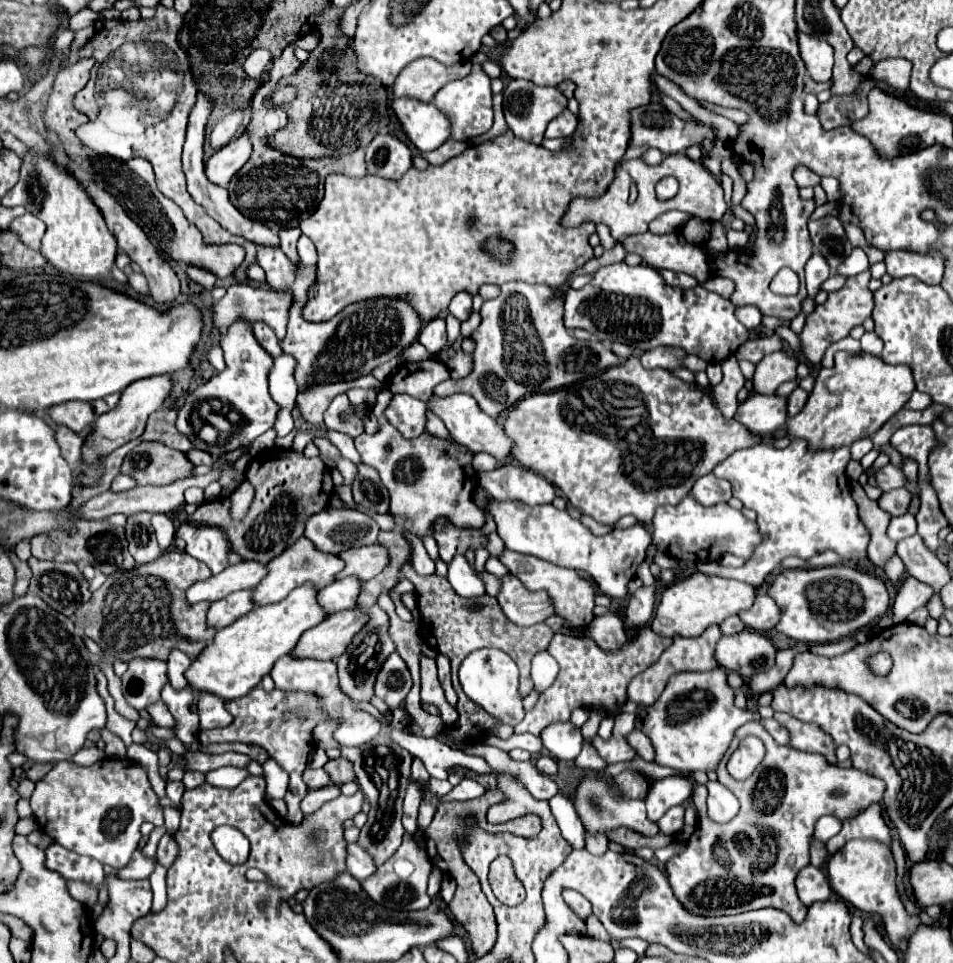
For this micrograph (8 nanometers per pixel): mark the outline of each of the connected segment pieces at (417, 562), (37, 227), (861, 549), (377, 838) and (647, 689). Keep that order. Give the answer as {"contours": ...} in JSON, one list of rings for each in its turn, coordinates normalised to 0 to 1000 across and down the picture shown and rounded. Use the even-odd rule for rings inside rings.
{"contours":[[[[423,551],[423,556],[425,556],[427,560],[431,560],[431,564],[433,564],[433,585],[431,585],[433,591],[435,591],[440,597],[444,597],[444,599],[456,597],[456,585],[454,585],[454,580],[448,576],[446,568],[440,566],[440,560],[438,560],[435,556],[425,553],[425,551]]],[[[26,221],[26,223],[18,225],[18,227],[14,227],[9,238],[16,240],[28,256],[33,256],[33,259],[43,256],[43,248],[47,244],[47,232],[43,227],[39,227],[37,223]]],[[[830,456],[824,466],[813,466],[811,462],[801,460],[799,464],[775,466],[765,472],[763,479],[748,487],[748,493],[763,497],[769,504],[769,516],[794,533],[794,545],[801,562],[790,572],[788,580],[775,591],[759,589],[754,583],[733,583],[731,591],[742,597],[799,607],[803,599],[809,593],[820,591],[820,583],[830,576],[849,580],[872,570],[885,580],[906,580],[910,576],[908,570],[913,556],[903,543],[899,524],[891,512],[891,499],[887,493],[891,477],[891,464],[853,468],[845,456]]],[[[404,765],[375,778],[360,776],[358,784],[370,792],[375,813],[383,823],[385,832],[389,834],[387,850],[375,869],[375,877],[389,888],[389,892],[393,894],[393,900],[400,900],[419,882],[425,865],[425,861],[421,859],[421,836],[423,836],[425,819],[429,815],[429,803],[431,803],[429,799],[431,799],[433,786],[429,784],[429,780],[421,778],[419,774],[410,772]]],[[[754,649],[742,651],[740,657],[733,659],[733,661],[715,661],[715,659],[708,659],[704,672],[692,682],[692,686],[685,693],[681,693],[679,697],[675,697],[673,701],[668,701],[660,709],[660,713],[658,713],[658,726],[666,728],[666,730],[685,732],[692,726],[692,722],[698,718],[702,705],[708,699],[715,699],[715,697],[744,697],[744,695],[748,695],[752,691],[750,684],[748,684],[748,676],[750,676],[750,670],[757,664],[757,659],[759,657],[757,657]]]]}

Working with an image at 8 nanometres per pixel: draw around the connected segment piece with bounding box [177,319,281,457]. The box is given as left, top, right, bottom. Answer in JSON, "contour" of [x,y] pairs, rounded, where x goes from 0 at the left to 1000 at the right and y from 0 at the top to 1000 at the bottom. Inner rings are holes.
{"contour":[[[249,331],[247,335],[242,335],[236,344],[232,344],[232,362],[236,367],[236,377],[238,377],[238,383],[230,389],[226,389],[221,396],[217,396],[215,400],[207,402],[205,406],[198,408],[198,412],[194,414],[194,421],[188,425],[186,429],[186,445],[190,450],[196,452],[196,456],[207,464],[207,466],[215,466],[219,468],[224,475],[232,472],[232,470],[238,470],[238,468],[244,468],[249,464],[255,464],[255,462],[261,462],[265,460],[265,456],[270,456],[272,452],[276,452],[280,445],[284,445],[289,441],[289,433],[293,429],[293,421],[284,414],[282,410],[282,385],[286,381],[286,371],[274,362],[272,354],[268,352],[265,348],[265,340],[261,333],[257,331]],[[207,414],[232,414],[234,418],[240,418],[244,421],[244,425],[255,433],[255,443],[251,450],[244,452],[244,456],[240,456],[234,464],[232,462],[217,462],[215,458],[211,458],[203,443],[200,443],[200,425],[205,421]]]}

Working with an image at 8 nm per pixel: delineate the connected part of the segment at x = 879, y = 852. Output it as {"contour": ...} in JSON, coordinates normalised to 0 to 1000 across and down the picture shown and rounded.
{"contour":[[[895,871],[891,875],[887,875],[876,888],[870,890],[868,894],[868,913],[872,919],[872,925],[876,929],[880,929],[882,934],[887,934],[891,940],[895,940],[897,944],[906,946],[906,948],[914,948],[914,950],[922,950],[929,958],[929,965],[937,977],[937,981],[948,983],[950,977],[948,973],[952,973],[958,965],[962,965],[965,953],[962,950],[952,950],[948,938],[943,936],[943,931],[939,931],[939,894],[937,894],[937,886],[931,877],[920,875],[920,873],[912,873],[912,871]]]}

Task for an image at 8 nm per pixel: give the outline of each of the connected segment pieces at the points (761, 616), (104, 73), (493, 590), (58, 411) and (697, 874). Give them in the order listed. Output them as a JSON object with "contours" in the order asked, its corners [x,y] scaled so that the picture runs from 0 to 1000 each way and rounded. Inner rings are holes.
{"contours":[[[[799,616],[799,618],[794,618],[788,632],[775,634],[775,641],[784,651],[788,651],[788,653],[792,653],[796,657],[805,657],[805,655],[815,651],[820,634],[817,634],[817,630],[811,626],[811,622],[807,618]]],[[[167,5],[158,22],[125,20],[121,24],[121,28],[110,28],[110,22],[104,22],[98,26],[95,34],[93,30],[79,34],[72,65],[79,65],[85,59],[98,59],[102,63],[95,74],[93,86],[79,99],[77,105],[79,113],[93,121],[93,128],[89,128],[81,136],[81,142],[104,161],[116,161],[123,165],[154,165],[161,171],[167,198],[192,217],[194,225],[211,240],[217,254],[249,252],[257,256],[257,273],[249,279],[247,286],[249,292],[257,292],[257,275],[268,271],[268,254],[234,238],[224,225],[217,223],[215,217],[211,217],[200,207],[194,190],[194,180],[190,175],[194,134],[198,128],[198,117],[207,105],[207,92],[198,74],[196,57],[186,49],[186,34],[192,18],[184,9],[173,9]]],[[[505,595],[505,599],[509,599],[509,605],[511,605],[511,616],[522,620],[524,614],[526,614],[526,601],[524,599],[517,599],[515,595]]],[[[62,418],[51,423],[51,433],[60,441],[68,441],[79,450],[87,450],[95,443],[100,431],[93,418]]],[[[794,749],[782,751],[752,794],[752,811],[769,821],[778,834],[773,848],[761,857],[752,857],[742,848],[742,819],[729,817],[729,838],[733,846],[731,861],[719,875],[719,882],[698,896],[700,913],[715,940],[738,952],[773,950],[790,944],[813,942],[824,946],[834,958],[847,950],[847,942],[838,936],[834,909],[849,898],[849,869],[855,855],[864,846],[876,846],[882,853],[895,848],[914,834],[924,834],[929,813],[906,801],[870,794],[864,784],[845,782],[817,774]],[[792,763],[803,772],[803,788],[784,811],[769,811],[761,799],[775,769]]]]}

